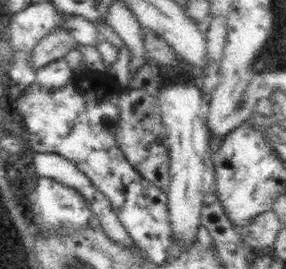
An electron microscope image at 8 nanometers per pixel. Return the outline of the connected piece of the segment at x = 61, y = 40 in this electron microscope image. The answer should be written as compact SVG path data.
M62 28L53 30L51 34L45 35L40 41L31 53L35 72L55 60L64 59L72 49L77 48L76 40L71 37L68 30L62 30Z

